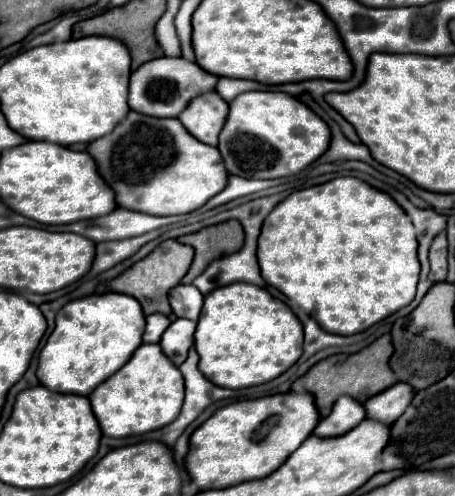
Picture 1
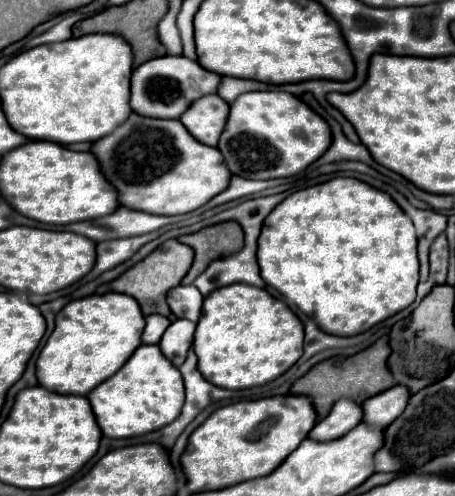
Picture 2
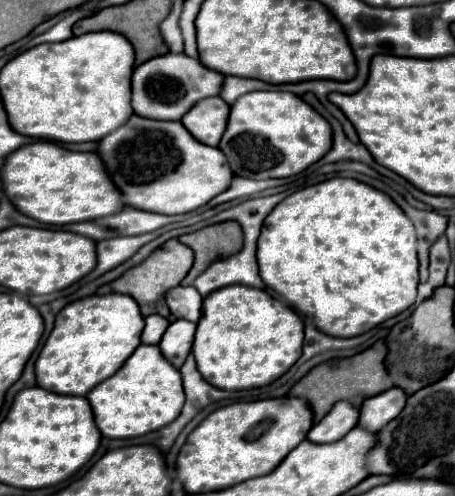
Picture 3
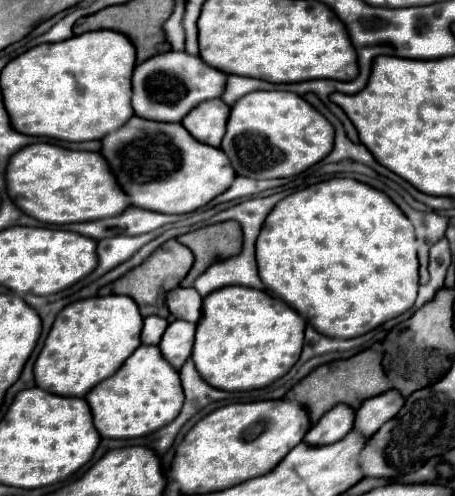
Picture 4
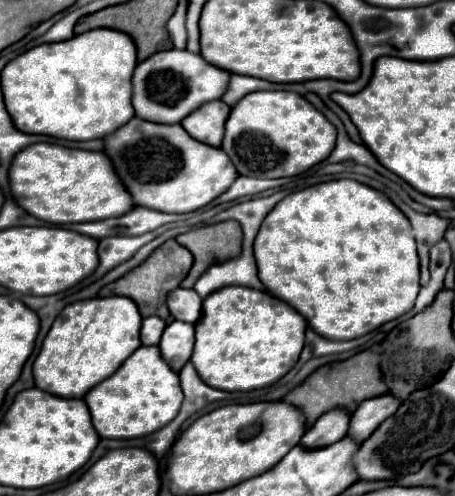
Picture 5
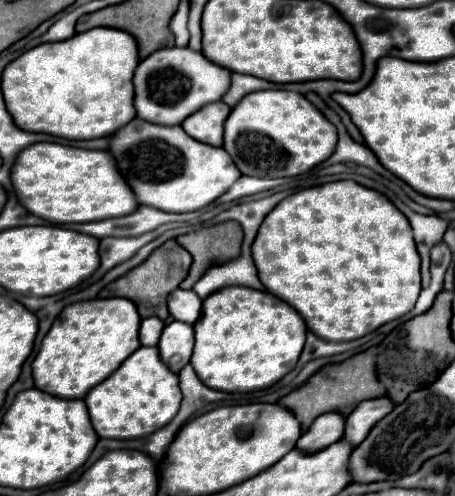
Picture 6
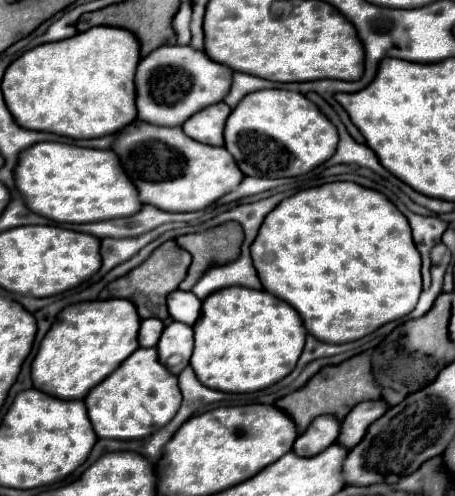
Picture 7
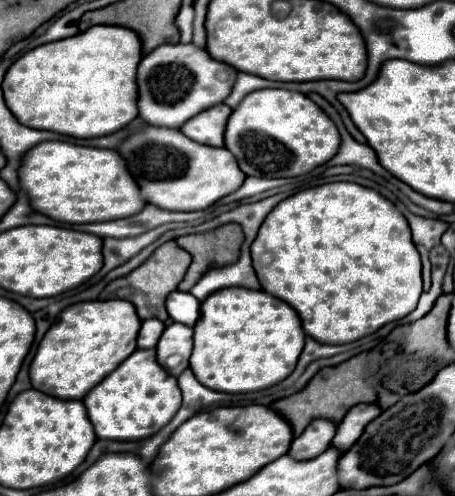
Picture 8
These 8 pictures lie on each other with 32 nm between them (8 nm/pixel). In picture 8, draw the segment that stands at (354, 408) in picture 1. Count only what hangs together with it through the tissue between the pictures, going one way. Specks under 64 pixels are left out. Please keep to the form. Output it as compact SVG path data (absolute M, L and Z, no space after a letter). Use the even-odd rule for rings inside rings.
M314 420L308 424L308 428L292 440L288 456L296 460L312 460L320 456L324 450L328 450L328 440L332 440L336 430L336 424L328 420Z

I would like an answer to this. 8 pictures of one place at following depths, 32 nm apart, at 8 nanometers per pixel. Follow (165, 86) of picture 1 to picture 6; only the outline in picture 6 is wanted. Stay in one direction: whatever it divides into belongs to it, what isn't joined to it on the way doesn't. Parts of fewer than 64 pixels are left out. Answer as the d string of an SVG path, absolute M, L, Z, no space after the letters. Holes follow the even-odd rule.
M188 46L160 48L142 60L134 74L134 106L138 118L160 126L182 124L202 106L222 100L230 88L230 78L232 72L228 68L210 62L202 52L194 52Z

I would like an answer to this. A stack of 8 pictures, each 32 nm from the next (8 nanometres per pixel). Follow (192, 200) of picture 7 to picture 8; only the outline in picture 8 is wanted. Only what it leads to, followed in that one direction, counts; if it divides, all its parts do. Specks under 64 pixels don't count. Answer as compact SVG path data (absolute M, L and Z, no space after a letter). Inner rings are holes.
M146 126L132 134L118 152L126 158L128 170L132 166L132 176L144 192L146 202L156 204L166 210L192 212L212 206L216 200L238 190L246 176L240 172L236 158L226 148L212 148L188 140L180 130Z

